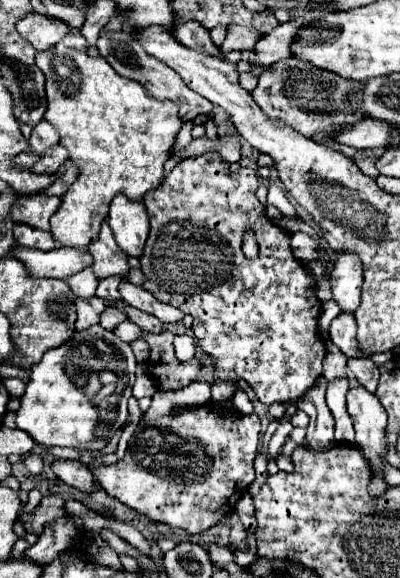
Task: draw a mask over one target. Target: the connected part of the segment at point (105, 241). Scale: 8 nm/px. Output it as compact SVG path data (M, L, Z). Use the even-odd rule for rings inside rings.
M104 219L102 229L100 229L100 237L96 243L92 243L88 247L94 263L92 263L92 271L98 279L110 277L110 275L128 275L128 257L126 253L118 247L112 229L108 225L108 221Z

